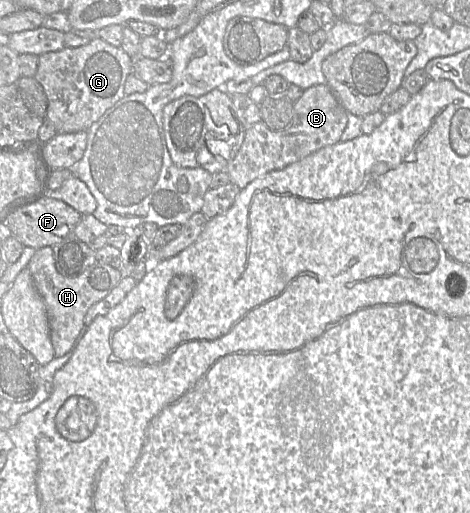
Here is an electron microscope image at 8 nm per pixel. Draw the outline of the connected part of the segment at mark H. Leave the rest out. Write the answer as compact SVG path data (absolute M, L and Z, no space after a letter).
M50 246L36 250L27 268L45 303L55 357L64 356L74 348L75 340L77 339L78 343L85 331L84 318L90 307L106 297L124 276L123 270L99 261L89 266L79 276L65 276L56 269L53 248Z

